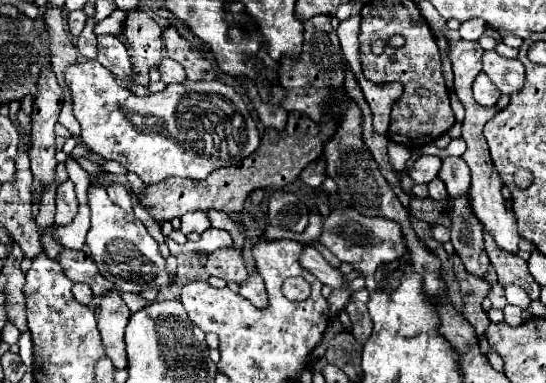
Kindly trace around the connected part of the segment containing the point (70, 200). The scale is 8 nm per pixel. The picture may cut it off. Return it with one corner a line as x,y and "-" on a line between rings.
67,178
57,186
57,214
55,214
55,224
65,226
71,224
71,220
77,214
77,198
75,198
75,186

